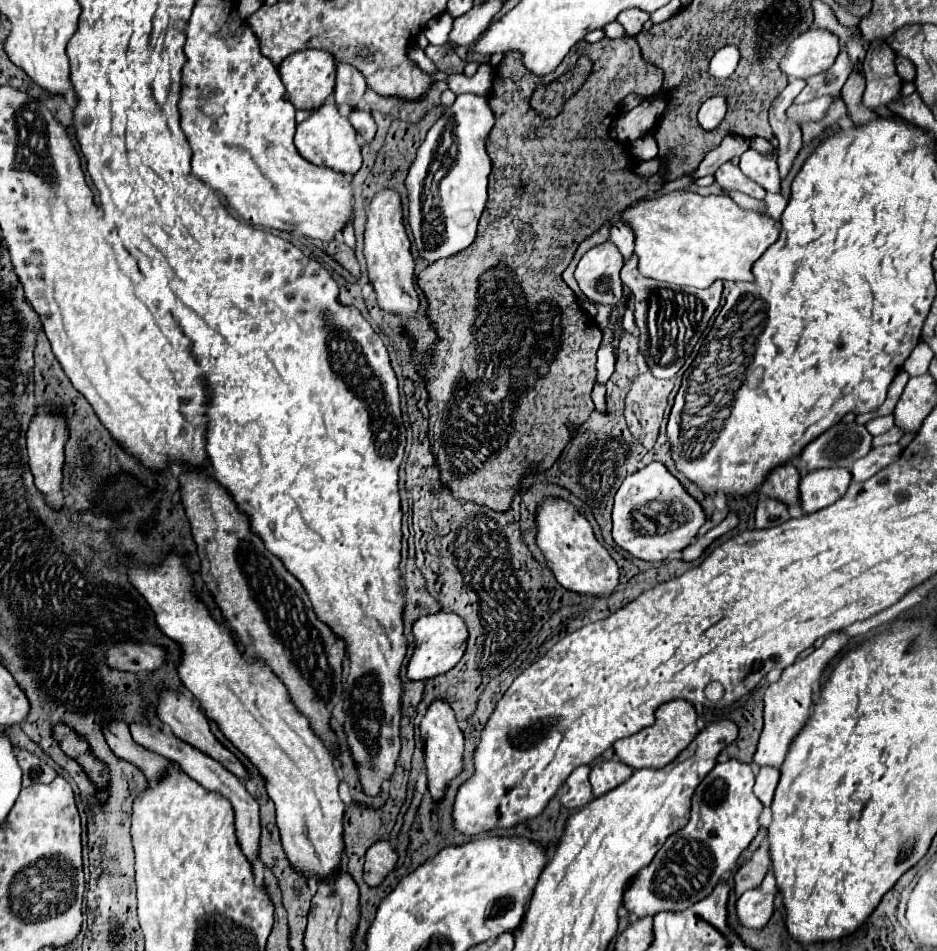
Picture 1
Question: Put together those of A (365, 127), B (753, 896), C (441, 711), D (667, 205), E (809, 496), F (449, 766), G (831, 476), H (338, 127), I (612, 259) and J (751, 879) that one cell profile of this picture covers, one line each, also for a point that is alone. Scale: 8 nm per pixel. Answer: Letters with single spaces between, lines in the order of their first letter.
A
B
C F
D
E G
H
I
J

